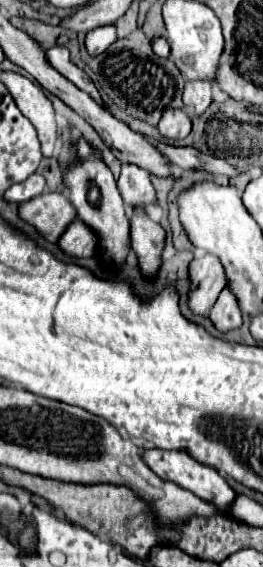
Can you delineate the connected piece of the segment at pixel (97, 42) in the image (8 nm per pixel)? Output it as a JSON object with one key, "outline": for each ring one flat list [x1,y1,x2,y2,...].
{"outline":[[106,24,100,28,94,28,86,34,86,48,90,54,100,54,104,52,112,42,116,40,116,26,114,24]]}

